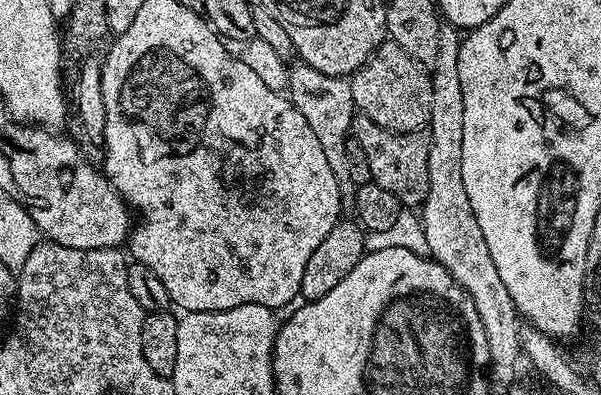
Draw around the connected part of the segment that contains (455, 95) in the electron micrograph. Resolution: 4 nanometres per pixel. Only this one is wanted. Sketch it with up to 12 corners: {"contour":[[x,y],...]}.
{"contour":[[461,34],[430,71],[429,252],[469,292],[494,369],[521,362],[521,315],[461,180]]}

